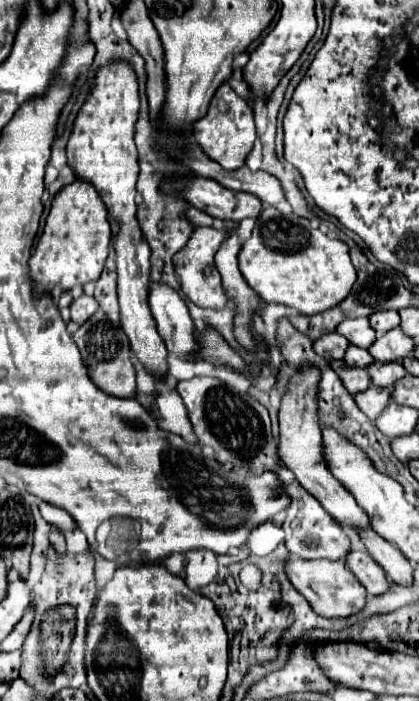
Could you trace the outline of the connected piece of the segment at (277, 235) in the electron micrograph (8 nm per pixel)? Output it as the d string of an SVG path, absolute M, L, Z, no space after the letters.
M276 208L262 210L250 240L238 254L238 262L244 280L264 302L284 304L306 316L332 310L344 302L358 278L342 240L322 234L306 218L284 216Z

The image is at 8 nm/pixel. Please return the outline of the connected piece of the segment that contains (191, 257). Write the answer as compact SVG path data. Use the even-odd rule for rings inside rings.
M196 228L192 238L188 240L186 248L182 248L176 256L174 256L174 270L180 278L182 284L182 292L198 306L202 308L214 308L214 310L222 310L228 304L226 298L226 290L222 286L222 276L216 270L214 264L214 254L220 250L222 242L228 238L226 230L216 230L216 228Z

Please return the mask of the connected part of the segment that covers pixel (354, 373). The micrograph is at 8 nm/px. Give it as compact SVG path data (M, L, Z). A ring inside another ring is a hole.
M332 360L330 362L334 372L340 376L340 380L344 382L344 386L348 388L350 394L358 394L362 390L368 390L370 388L370 374L366 370L358 370L358 368L352 368L352 366L346 366L346 362L338 362L338 360Z

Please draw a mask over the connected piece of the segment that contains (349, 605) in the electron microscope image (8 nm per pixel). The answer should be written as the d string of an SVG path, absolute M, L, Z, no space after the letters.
M292 558L286 564L286 572L294 588L310 602L316 614L326 618L350 618L366 604L366 590L356 576L346 568L344 562L332 560L298 560Z

